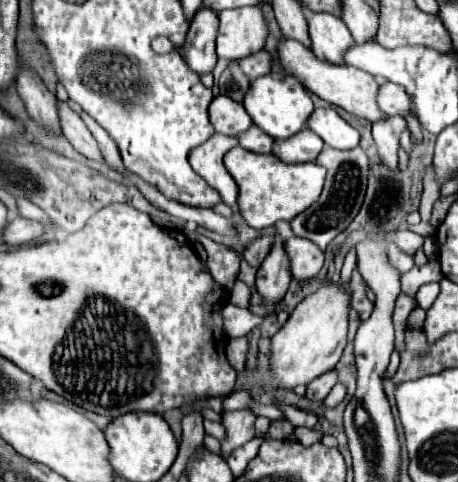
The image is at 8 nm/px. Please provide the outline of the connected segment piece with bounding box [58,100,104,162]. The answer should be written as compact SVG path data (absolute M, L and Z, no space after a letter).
M58 100L58 118L60 118L60 128L64 132L64 136L70 140L70 144L82 152L86 158L90 160L96 160L96 162L104 162L102 156L100 156L100 150L98 150L98 144L96 140L92 138L90 130L84 126L82 118L68 108L66 102Z

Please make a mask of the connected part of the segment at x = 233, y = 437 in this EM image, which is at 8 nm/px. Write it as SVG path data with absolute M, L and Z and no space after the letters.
M244 408L244 410L232 410L232 412L224 412L224 428L226 428L226 434L228 438L222 442L222 456L228 458L228 454L246 444L248 440L254 438L254 420L256 420L256 414L250 410L250 408Z

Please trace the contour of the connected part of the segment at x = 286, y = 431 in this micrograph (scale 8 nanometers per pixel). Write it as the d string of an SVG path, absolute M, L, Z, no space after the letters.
M272 422L270 430L266 436L274 436L274 438L288 438L294 432L294 428L288 422Z

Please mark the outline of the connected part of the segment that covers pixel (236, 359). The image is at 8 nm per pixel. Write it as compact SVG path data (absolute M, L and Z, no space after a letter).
M248 336L232 338L232 340L228 342L228 346L226 346L228 362L230 362L234 368L246 368L246 354L248 354L248 348L250 348Z

